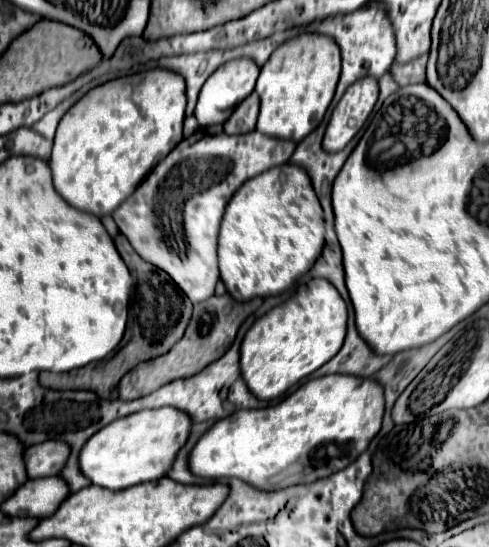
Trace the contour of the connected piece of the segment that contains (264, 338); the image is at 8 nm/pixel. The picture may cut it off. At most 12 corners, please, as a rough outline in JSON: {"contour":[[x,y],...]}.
{"contour":[[312,279],[254,321],[240,369],[276,399],[330,361],[346,303]]}

